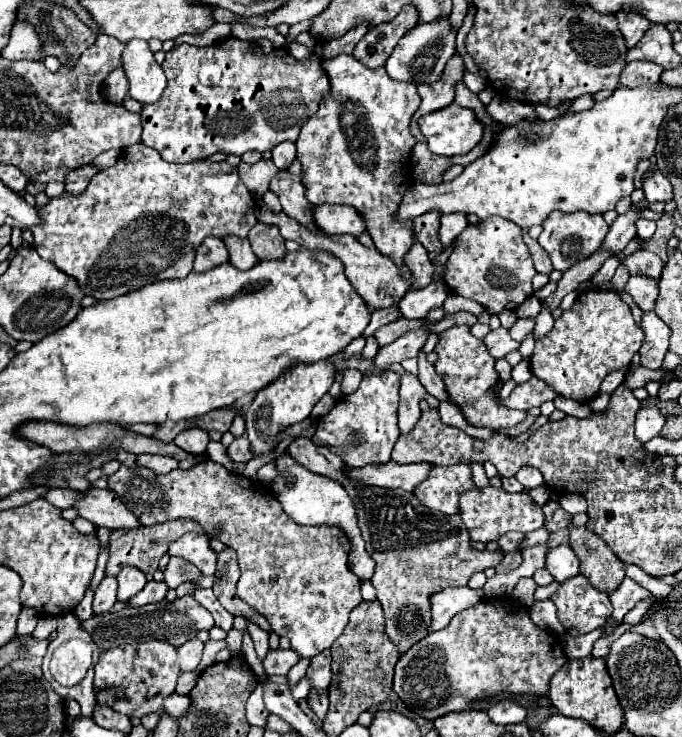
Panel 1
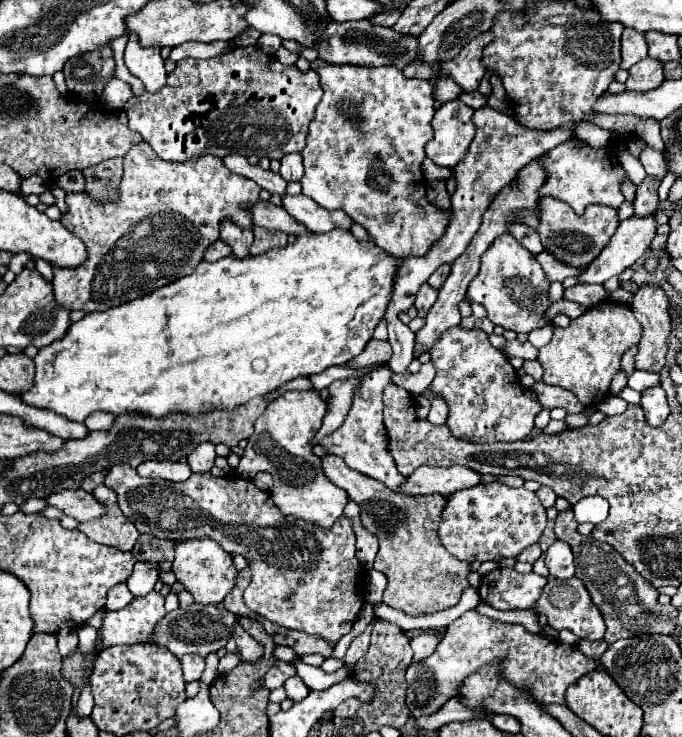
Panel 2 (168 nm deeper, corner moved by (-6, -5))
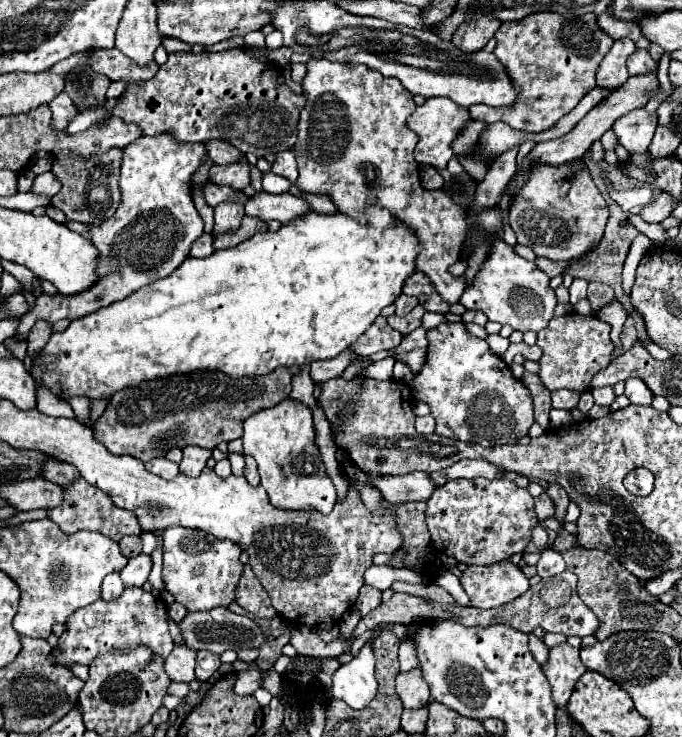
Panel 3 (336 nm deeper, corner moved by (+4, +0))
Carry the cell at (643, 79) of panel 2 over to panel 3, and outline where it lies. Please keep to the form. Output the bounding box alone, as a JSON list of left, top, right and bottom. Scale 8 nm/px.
[627,50,657,76]

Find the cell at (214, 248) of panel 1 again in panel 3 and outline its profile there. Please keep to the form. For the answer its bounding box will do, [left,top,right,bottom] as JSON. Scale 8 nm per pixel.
[191,234,213,258]

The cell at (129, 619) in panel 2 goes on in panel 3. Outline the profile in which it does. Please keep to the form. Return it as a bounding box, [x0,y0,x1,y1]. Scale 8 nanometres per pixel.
[51,588,173,668]

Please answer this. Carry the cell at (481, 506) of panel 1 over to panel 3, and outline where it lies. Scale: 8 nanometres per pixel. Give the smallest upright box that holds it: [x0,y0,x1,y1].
[427,478,537,566]

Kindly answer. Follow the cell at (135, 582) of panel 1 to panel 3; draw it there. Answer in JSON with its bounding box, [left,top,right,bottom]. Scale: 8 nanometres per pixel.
[121,554,151,586]

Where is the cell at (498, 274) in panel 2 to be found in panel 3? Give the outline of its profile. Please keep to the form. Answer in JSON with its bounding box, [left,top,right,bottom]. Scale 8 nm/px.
[459,240,557,332]

